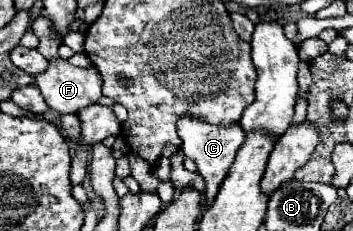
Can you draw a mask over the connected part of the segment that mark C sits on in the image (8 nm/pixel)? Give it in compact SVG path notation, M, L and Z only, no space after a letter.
M181 119L179 137L183 139L181 151L185 153L185 157L195 161L199 175L205 179L205 201L207 201L207 205L211 205L217 191L219 191L219 187L221 187L221 183L223 183L223 179L229 173L229 167L235 159L237 149L245 141L243 129L239 129L237 123L231 125L231 127L215 127L215 125L197 121L197 119Z

